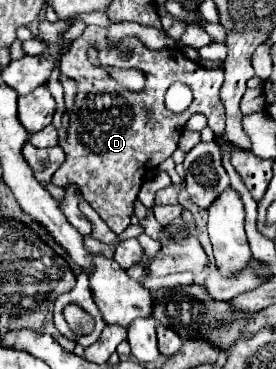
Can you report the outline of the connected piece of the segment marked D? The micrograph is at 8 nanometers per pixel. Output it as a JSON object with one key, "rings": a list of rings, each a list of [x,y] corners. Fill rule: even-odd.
{"rings":[[[86,26],[86,30],[82,32],[82,36],[78,36],[70,48],[68,54],[62,56],[62,64],[60,64],[62,74],[78,80],[80,90],[76,94],[76,106],[74,112],[70,114],[70,128],[68,128],[68,140],[60,142],[62,150],[66,152],[66,160],[64,164],[56,170],[56,174],[52,176],[52,184],[56,186],[64,186],[64,184],[78,184],[82,188],[84,200],[102,216],[102,220],[116,232],[124,232],[130,226],[130,216],[132,216],[132,204],[138,196],[140,186],[144,184],[144,176],[150,168],[158,168],[164,160],[168,160],[174,150],[178,148],[178,138],[182,134],[182,126],[188,122],[188,118],[194,112],[200,114],[212,114],[212,130],[216,134],[224,132],[224,104],[220,104],[220,86],[224,82],[224,72],[222,70],[206,70],[202,66],[198,66],[196,62],[188,60],[180,50],[150,50],[144,48],[140,44],[138,38],[128,38],[124,42],[124,50],[116,50],[116,52],[108,52],[106,50],[106,34],[104,28],[100,26]],[[90,48],[98,48],[98,62],[100,66],[94,66],[88,58],[88,50]],[[106,66],[122,66],[122,68],[140,68],[146,74],[146,86],[142,92],[132,94],[128,90],[120,92],[120,86],[110,78],[110,74],[106,72]],[[174,82],[184,82],[190,84],[192,92],[194,92],[194,100],[190,104],[190,108],[186,112],[174,114],[164,106],[164,94],[168,90],[170,84]]]}

